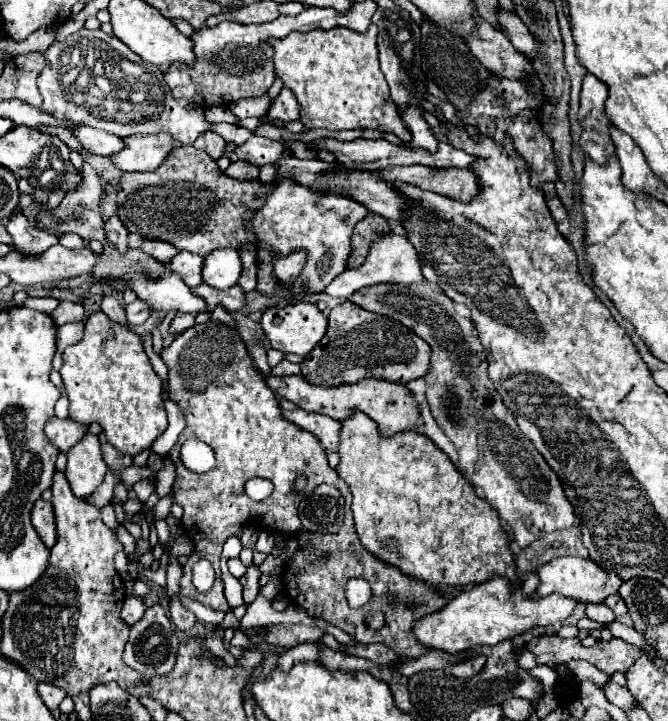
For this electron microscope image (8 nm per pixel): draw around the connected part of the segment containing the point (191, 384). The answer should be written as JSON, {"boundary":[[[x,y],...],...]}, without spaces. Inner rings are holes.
{"boundary":[[[216,320],[194,324],[162,350],[162,360],[168,366],[170,398],[180,404],[186,416],[186,428],[170,450],[170,458],[176,464],[178,474],[172,490],[174,500],[184,508],[182,524],[194,542],[194,554],[190,560],[206,558],[216,570],[214,586],[208,592],[198,592],[192,584],[192,572],[188,572],[190,566],[184,566],[180,596],[198,600],[214,610],[230,612],[220,576],[220,554],[228,536],[240,536],[242,528],[250,520],[256,520],[256,524],[264,528],[288,534],[300,530],[298,496],[292,494],[292,482],[300,474],[308,476],[306,492],[312,492],[318,484],[330,484],[342,492],[348,504],[352,502],[352,494],[348,484],[340,480],[338,472],[328,466],[320,440],[282,416],[278,396],[268,388],[266,378],[254,366],[248,348],[236,330]],[[190,438],[212,446],[216,454],[216,466],[212,470],[196,474],[182,464],[180,446]],[[254,476],[268,478],[274,484],[270,498],[254,502],[244,494],[244,482]]]}

